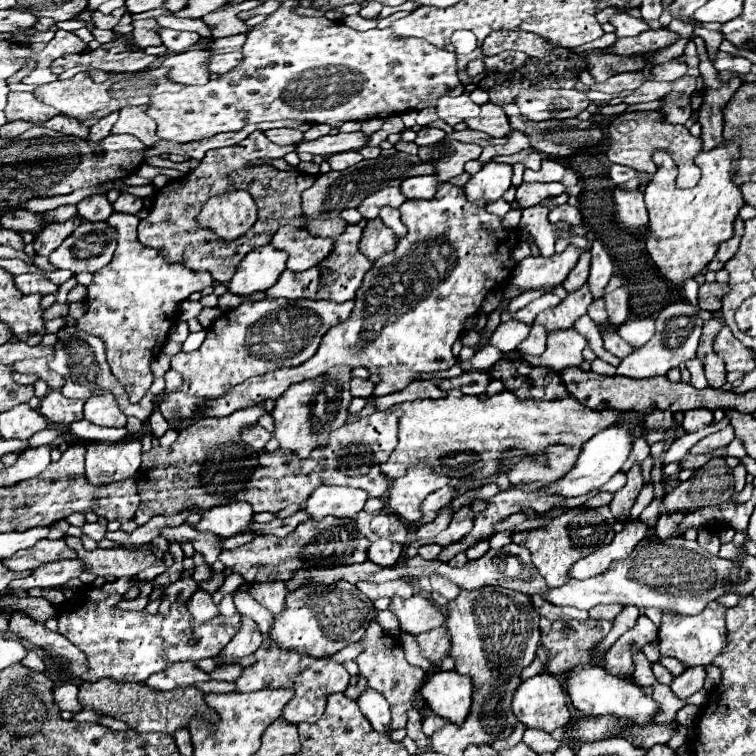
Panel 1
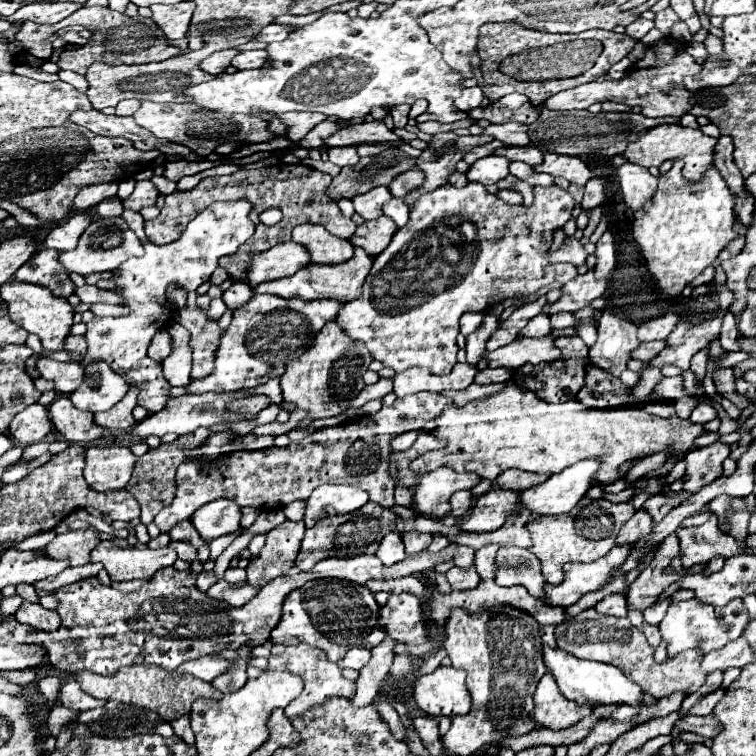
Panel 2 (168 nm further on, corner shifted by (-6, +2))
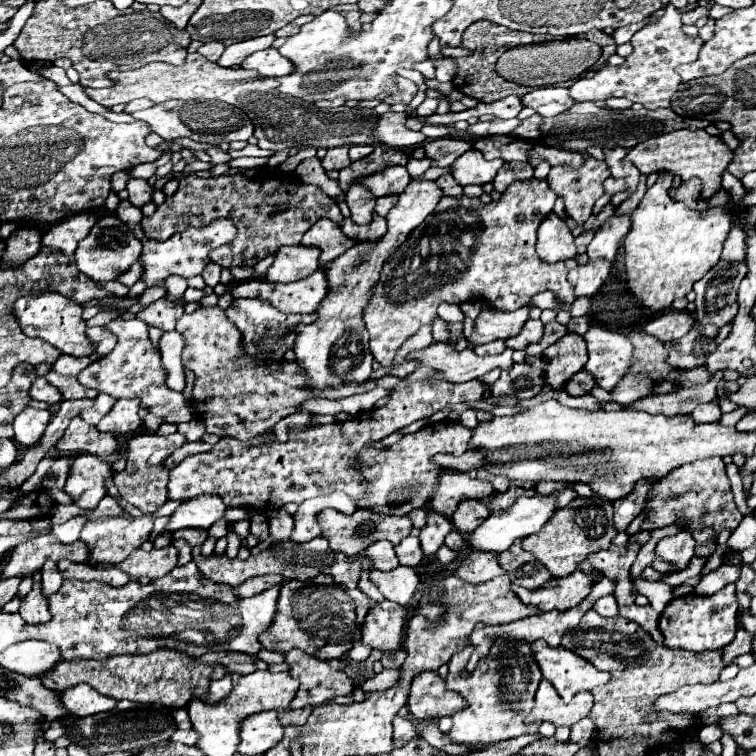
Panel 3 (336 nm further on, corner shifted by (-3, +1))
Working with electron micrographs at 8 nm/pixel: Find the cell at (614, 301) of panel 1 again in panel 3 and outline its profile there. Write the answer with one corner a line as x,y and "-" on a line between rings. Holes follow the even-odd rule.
592,326
584,334
588,346
588,362
584,366
596,378
596,384
604,390
612,390
618,380
628,372
632,344
624,334

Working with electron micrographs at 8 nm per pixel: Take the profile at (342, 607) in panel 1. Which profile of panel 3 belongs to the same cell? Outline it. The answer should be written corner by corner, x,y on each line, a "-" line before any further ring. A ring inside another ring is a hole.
318,576
312,580
288,580
280,588
276,618
272,626
260,634
260,644
272,652
288,652
292,648
304,650
320,660
332,660
348,654
348,650
360,642
360,630
370,610
368,596
356,588
348,590
332,582
330,576

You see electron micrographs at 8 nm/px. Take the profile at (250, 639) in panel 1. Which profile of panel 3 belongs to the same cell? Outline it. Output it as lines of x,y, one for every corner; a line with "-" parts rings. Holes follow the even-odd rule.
226,674
220,680
214,680
210,682
208,686
208,692
204,692
204,700
208,702
220,702
224,696
228,696
232,690
232,680
229,674

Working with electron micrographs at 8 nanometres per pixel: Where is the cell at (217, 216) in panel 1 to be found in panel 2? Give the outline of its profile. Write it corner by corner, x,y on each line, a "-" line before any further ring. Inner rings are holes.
237,199
237,201
217,201
203,209
193,221
189,221
183,235
169,243
169,245
153,245
145,231
143,231
143,217
137,211
123,211
123,219
133,229
133,233
139,237
141,245
145,247
145,255
139,259
129,259
119,269
113,269
113,281
117,285
115,291
123,297
123,305
131,309
125,317
93,317
93,321
87,323
87,355
85,361
91,359
103,359
111,365
115,373
119,373
129,385
137,385
141,389
139,393
139,405
145,407
149,413
157,413
163,409
163,405
169,399
169,383
163,377
161,363
153,361
147,355
147,347
153,339
153,335
159,331
159,327
167,325
173,317
173,307
167,299
167,287
169,285
181,285
185,291
195,291
199,285
207,283
211,273
217,269
217,261
223,255
231,255
243,245
247,239
253,237
255,225
251,221
253,205
249,199

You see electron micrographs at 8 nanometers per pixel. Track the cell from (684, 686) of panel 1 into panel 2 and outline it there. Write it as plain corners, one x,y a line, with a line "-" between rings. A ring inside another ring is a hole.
739,637
737,641
727,643
723,649
707,653
703,657
701,665
703,665
705,675
711,675
717,669
725,671
727,667
741,667
741,665
747,665
751,661
755,661
755,655
753,655
751,647
747,645
747,641
743,637

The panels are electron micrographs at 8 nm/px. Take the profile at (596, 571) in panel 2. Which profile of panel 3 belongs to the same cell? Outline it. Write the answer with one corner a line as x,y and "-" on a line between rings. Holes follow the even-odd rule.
574,572
566,578
554,578
552,582
546,582
542,588
532,592
512,584
512,592
524,604
536,606
542,612
570,610
572,606
578,606
590,594
590,590
592,590
592,580
582,572

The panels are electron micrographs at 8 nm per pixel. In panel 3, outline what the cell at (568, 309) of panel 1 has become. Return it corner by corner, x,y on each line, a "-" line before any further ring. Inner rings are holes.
586,262
582,266
576,266
574,270
568,272
568,282
576,288
576,296
592,296
598,292
598,288
606,282
610,276
608,270
610,262

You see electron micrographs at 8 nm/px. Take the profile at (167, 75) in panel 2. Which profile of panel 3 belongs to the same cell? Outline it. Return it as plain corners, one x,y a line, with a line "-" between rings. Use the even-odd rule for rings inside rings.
194,52
186,58
186,64
146,64
138,70
128,72
110,72
110,78
116,80
114,86
94,90
86,88
84,92
96,100
98,104
110,108
114,104
128,104
136,98
150,98
152,102
164,102
172,98
180,100
220,100
228,102
240,110
244,110
254,124
254,136
258,138
258,146
280,152
292,146
314,146
314,148
334,148
334,146
352,146
352,144
376,144
378,140
372,136
380,116
374,114
372,108
316,108
310,102
296,102
296,98
288,98
288,94
280,94
276,90
276,80
264,78
254,70
244,68
222,68
214,62
208,62
202,54

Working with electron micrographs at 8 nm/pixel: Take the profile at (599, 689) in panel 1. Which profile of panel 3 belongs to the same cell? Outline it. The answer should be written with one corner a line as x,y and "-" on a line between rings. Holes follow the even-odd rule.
532,642
530,650
540,666
542,678
552,682
564,702
570,702
580,690
592,690
612,680
608,672
596,670
584,658
562,646
552,648
546,642

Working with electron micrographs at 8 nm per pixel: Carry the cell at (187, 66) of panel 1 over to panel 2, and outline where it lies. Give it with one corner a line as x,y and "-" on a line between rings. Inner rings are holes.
227,49
227,51
211,53
209,57
205,57
205,59
199,63
199,69
203,69
205,73
217,77
217,75
221,75
221,73
229,67
231,59
233,59
237,53
239,53
237,49

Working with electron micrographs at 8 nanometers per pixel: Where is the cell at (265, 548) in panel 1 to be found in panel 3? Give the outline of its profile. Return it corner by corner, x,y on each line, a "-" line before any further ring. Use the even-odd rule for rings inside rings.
324,510
320,516
320,528
322,528
322,536
328,538
330,548
332,550
342,550
344,554
356,556
360,554
364,548
368,548
372,542
376,540
388,540
392,544
398,544
402,540
402,536
408,536
412,530
412,522
408,516
384,516
384,514
376,514
370,510
356,510
350,516
344,516
336,510

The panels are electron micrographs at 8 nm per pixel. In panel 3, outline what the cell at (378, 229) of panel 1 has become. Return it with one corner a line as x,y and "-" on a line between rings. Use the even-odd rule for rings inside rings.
374,214
374,220
366,226
358,226
354,224
350,218
346,218
342,222
342,232
348,236
348,238
354,238
354,240
360,240
360,242
366,242
366,240
380,240
384,236
384,230
386,230
386,218

